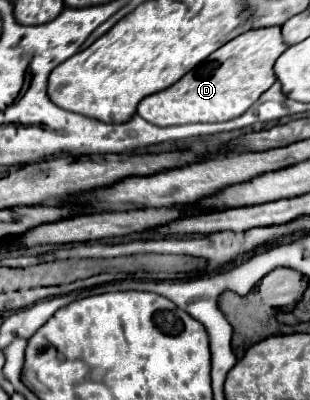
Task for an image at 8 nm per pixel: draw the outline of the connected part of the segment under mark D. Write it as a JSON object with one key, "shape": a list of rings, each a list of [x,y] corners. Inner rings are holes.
{"shape":[[[280,27],[246,31],[214,51],[202,65],[186,73],[170,89],[146,97],[138,105],[138,115],[160,127],[184,123],[218,123],[240,117],[258,101],[264,91],[274,85],[274,63],[286,49],[288,45],[282,41]]]}

